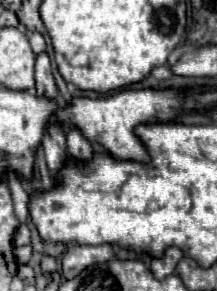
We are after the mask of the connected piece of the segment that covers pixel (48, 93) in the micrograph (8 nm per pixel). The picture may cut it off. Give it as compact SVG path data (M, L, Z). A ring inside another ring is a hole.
M40 54L36 58L34 80L36 80L36 96L44 96L50 100L58 98L58 88L52 78L52 72L50 72L50 58L46 54Z

